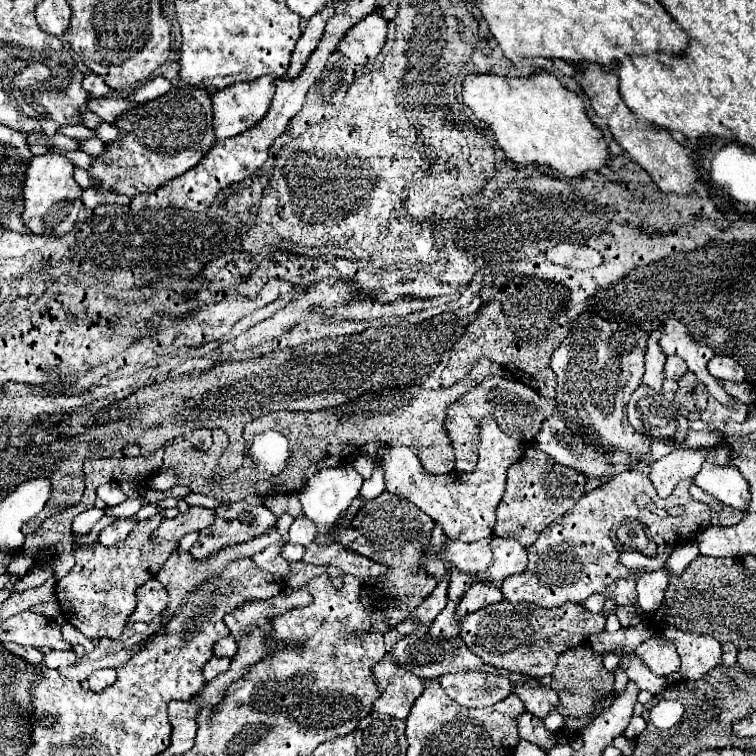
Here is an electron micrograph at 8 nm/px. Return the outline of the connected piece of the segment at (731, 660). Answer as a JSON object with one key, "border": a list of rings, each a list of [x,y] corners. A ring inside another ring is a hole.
{"border":[[[722,644],[722,662],[726,666],[736,664],[736,656],[738,656],[738,648],[734,644]]]}

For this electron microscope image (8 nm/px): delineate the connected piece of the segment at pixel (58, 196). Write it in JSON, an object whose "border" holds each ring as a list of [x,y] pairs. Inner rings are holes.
{"border":[[[46,152],[42,156],[32,158],[24,184],[24,212],[22,212],[22,220],[32,232],[38,232],[40,236],[44,234],[64,236],[66,232],[70,232],[70,228],[76,222],[78,210],[82,208],[80,196],[84,192],[76,184],[72,174],[74,164],[58,152]]]}

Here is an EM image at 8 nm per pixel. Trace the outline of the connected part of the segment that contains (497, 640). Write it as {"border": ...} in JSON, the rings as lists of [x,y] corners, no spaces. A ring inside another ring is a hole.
{"border":[[[504,600],[492,604],[492,608],[482,608],[460,622],[460,638],[486,664],[508,668],[510,672],[528,672],[528,676],[534,678],[550,676],[556,666],[556,658],[562,652],[584,644],[588,636],[600,630],[602,616],[586,612],[580,604],[564,604],[556,610],[548,610],[536,608],[536,604],[508,604]]]}

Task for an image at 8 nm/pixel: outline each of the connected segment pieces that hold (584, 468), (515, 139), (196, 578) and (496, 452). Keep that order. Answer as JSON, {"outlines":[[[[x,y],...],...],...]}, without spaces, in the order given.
{"outlines":[[[[556,414],[548,416],[542,422],[542,428],[536,434],[534,444],[542,452],[552,456],[556,462],[570,466],[570,468],[580,468],[580,472],[588,472],[588,480],[604,476],[608,470],[612,470],[618,464],[628,464],[628,462],[638,464],[638,460],[624,456],[624,452],[622,454],[612,452],[608,456],[596,454],[586,444],[580,444],[580,440],[572,436],[572,430],[566,428],[564,420]]],[[[536,72],[528,78],[468,74],[462,94],[466,106],[490,128],[500,148],[520,168],[548,166],[566,178],[580,178],[586,172],[600,172],[608,166],[608,144],[586,116],[584,100],[576,92],[566,90],[562,82],[548,72]]],[[[274,530],[272,534],[266,534],[266,536],[256,536],[256,538],[252,538],[250,542],[244,542],[244,544],[236,544],[234,548],[228,548],[228,550],[224,550],[224,552],[216,552],[210,560],[200,562],[200,564],[196,564],[196,562],[190,558],[188,552],[182,552],[180,548],[176,548],[176,550],[170,554],[170,558],[164,562],[164,566],[160,568],[160,572],[156,574],[156,578],[166,586],[168,594],[170,594],[170,604],[168,604],[166,612],[162,614],[162,624],[166,624],[170,616],[174,616],[176,612],[180,612],[184,600],[186,600],[188,594],[194,590],[194,586],[198,586],[198,584],[200,584],[202,580],[206,580],[206,578],[218,576],[220,570],[224,570],[224,564],[228,564],[228,562],[232,562],[232,560],[246,558],[246,556],[254,556],[254,554],[262,552],[266,546],[276,544],[276,542],[280,542],[280,534],[278,534],[278,530]]],[[[484,416],[480,420],[478,432],[478,464],[470,474],[450,472],[444,476],[432,476],[424,472],[418,456],[408,448],[386,448],[380,460],[386,472],[388,492],[414,502],[422,512],[426,512],[436,524],[444,528],[444,534],[472,543],[492,536],[496,524],[496,506],[504,496],[506,470],[518,462],[522,454],[524,446],[516,438],[504,434],[492,416]]]]}

